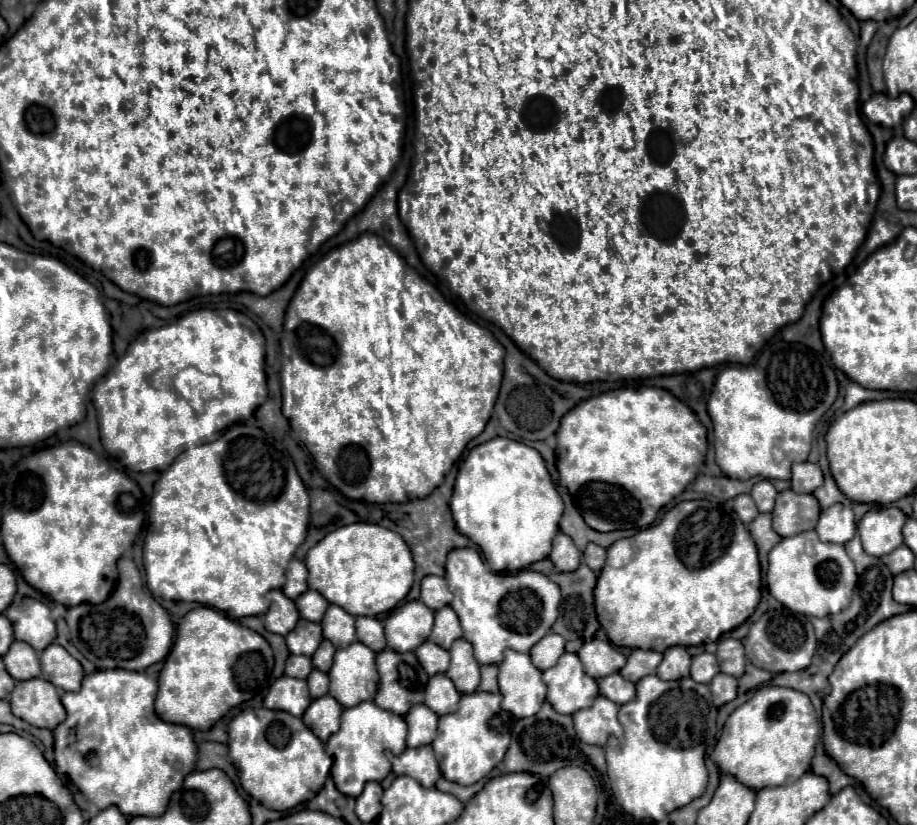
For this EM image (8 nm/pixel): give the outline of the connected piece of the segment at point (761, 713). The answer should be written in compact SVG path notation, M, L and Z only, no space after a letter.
M765 686L727 718L711 752L711 760L717 764L721 774L735 776L751 790L781 786L797 780L811 768L819 732L821 726L809 696L791 688Z

